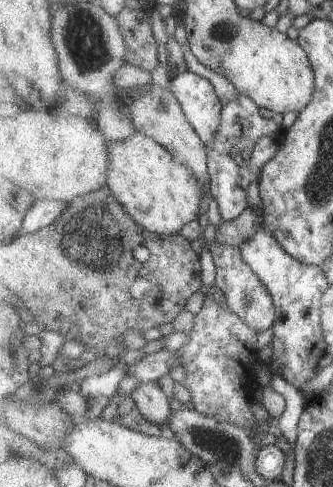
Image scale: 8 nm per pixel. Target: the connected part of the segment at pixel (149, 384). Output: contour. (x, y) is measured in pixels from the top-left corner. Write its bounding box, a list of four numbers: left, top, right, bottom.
[132,381,173,427]

